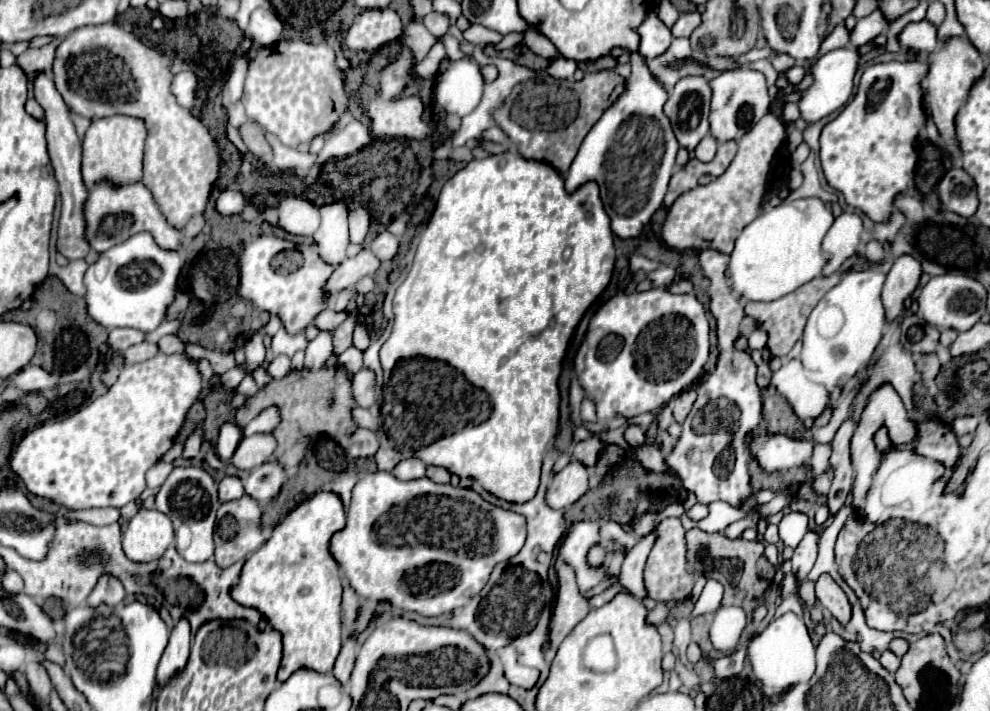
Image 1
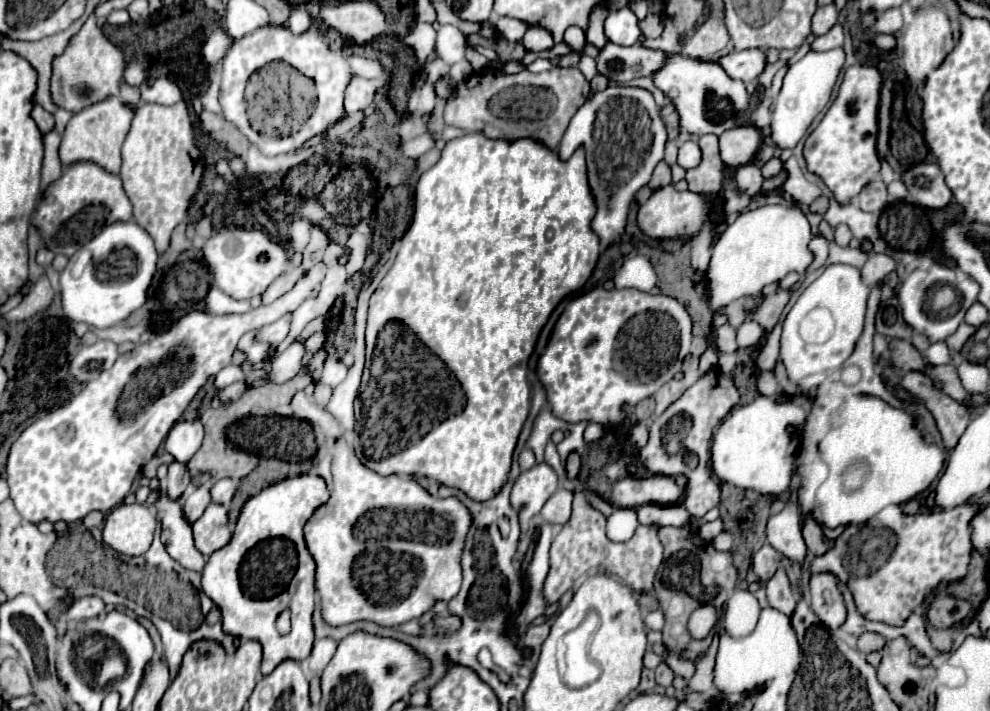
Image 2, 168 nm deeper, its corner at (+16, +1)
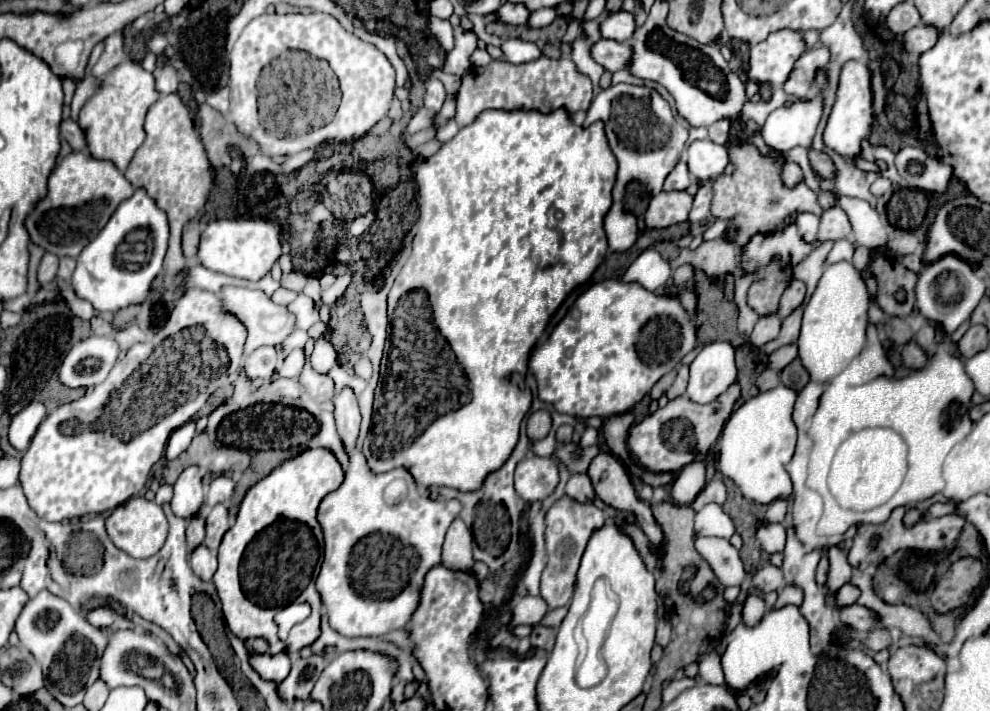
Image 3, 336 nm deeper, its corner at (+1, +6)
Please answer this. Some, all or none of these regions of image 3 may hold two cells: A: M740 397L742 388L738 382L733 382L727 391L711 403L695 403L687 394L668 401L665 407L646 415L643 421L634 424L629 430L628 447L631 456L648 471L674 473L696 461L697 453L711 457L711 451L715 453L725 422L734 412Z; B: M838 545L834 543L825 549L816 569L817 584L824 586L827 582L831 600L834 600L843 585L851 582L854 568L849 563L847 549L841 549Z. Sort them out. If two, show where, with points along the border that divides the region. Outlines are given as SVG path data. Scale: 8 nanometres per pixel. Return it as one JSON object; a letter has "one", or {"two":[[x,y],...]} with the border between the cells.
{"A":"one","B":{"two":[[824,551],[829,561],[826,581]]}}

